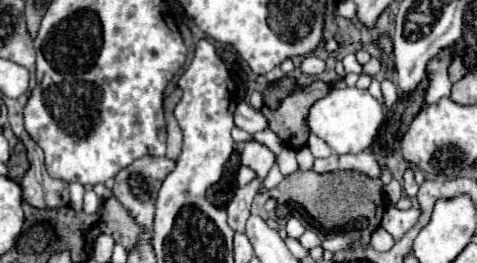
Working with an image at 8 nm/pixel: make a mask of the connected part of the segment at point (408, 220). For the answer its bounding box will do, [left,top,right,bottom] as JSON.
[380,207,420,241]

